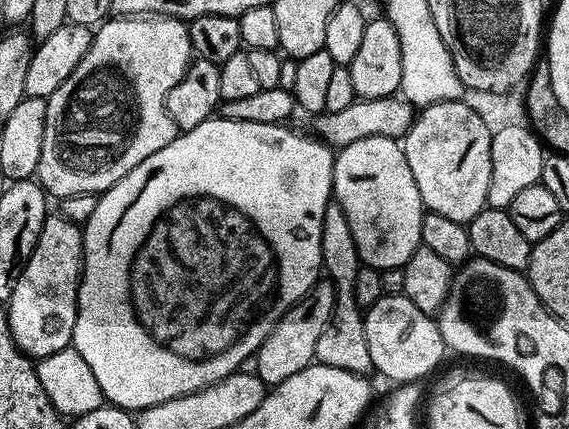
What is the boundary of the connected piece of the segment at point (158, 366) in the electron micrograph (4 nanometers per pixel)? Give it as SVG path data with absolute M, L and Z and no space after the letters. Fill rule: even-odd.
M210 118L192 129L180 131L173 138L173 142L169 142L169 146L161 146L161 150L157 150L157 154L149 154L149 158L145 158L145 162L133 166L133 170L129 170L129 174L125 174L125 178L121 178L113 187L107 189L106 192L98 197L96 209L93 210L92 216L88 218L81 228L83 234L83 270L79 278L79 305L77 306L77 318L72 341L73 347L80 352L82 358L85 358L85 362L89 364L89 369L93 370L93 377L96 378L97 385L100 386L103 392L104 401L110 402L114 407L128 410L148 408L149 406L157 406L157 402L169 402L173 398L181 398L185 394L193 394L199 388L209 386L229 374L240 371L246 365L243 363L246 360L248 363L255 353L258 352L261 342L265 342L265 338L275 329L280 318L296 302L301 298L305 298L305 294L313 285L319 283L321 273L324 271L323 255L321 254L321 234L323 233L325 210L327 205L332 203L333 200L331 187L333 186L335 152L330 144L324 143L314 135L307 134L307 136L302 136L301 133L294 132L293 129L287 127L289 126L284 126L282 123L262 124L261 122Z

